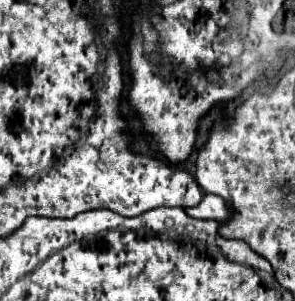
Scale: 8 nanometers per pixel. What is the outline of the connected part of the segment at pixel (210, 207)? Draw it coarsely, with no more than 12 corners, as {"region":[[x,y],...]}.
{"region":[[218,195],[202,197],[184,211],[196,219],[228,219],[228,207]]}

